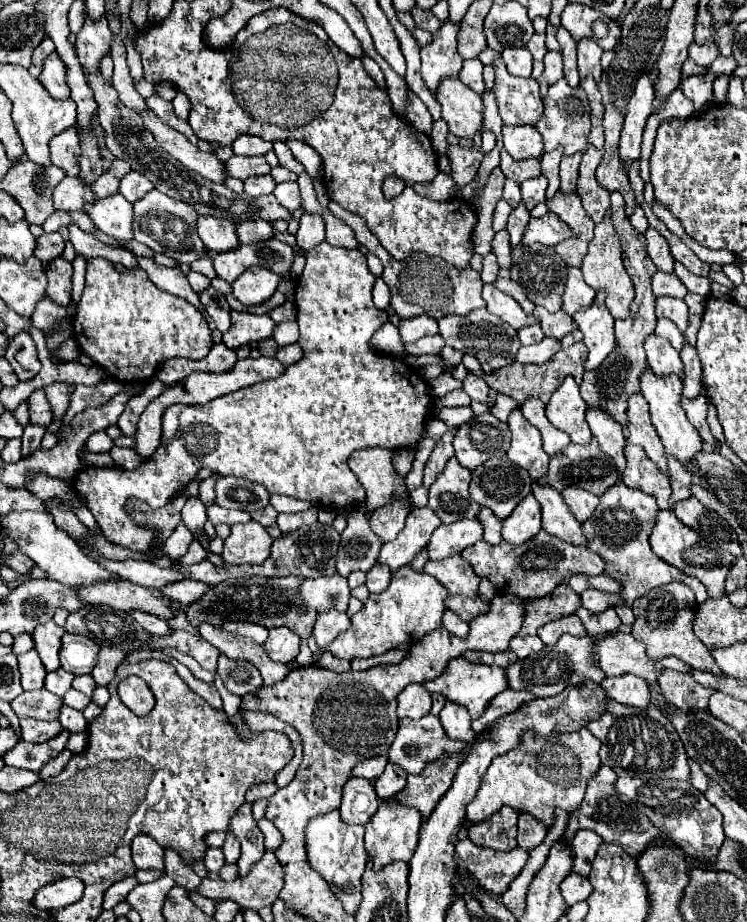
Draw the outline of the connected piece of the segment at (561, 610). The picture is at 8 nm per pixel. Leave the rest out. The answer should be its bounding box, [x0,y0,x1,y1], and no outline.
[517,585,581,637]

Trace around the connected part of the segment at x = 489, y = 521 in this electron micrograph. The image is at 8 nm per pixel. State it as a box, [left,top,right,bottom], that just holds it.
[477,507,503,545]

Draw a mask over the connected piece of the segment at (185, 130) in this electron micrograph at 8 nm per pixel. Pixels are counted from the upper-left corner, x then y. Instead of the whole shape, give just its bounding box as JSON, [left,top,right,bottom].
[147,93,197,145]

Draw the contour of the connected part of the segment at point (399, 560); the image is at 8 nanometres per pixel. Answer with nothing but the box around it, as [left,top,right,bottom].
[379,507,439,571]

